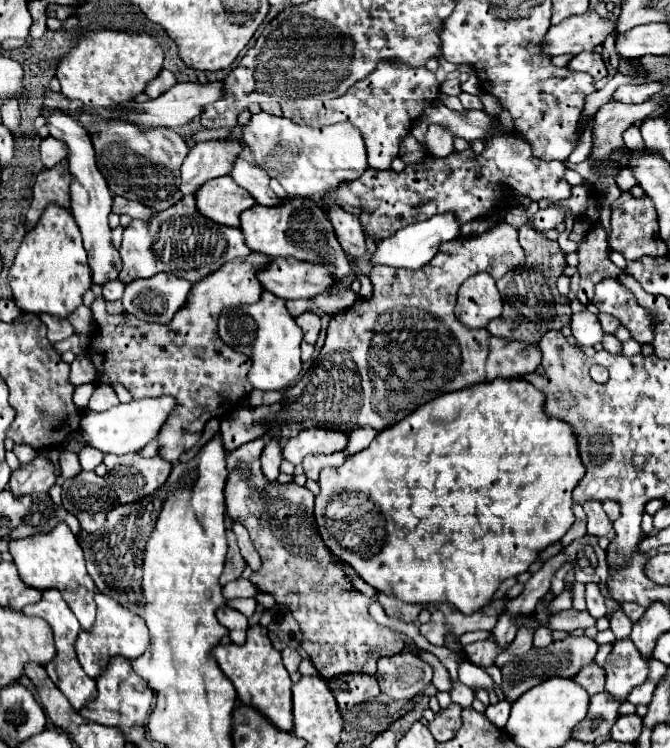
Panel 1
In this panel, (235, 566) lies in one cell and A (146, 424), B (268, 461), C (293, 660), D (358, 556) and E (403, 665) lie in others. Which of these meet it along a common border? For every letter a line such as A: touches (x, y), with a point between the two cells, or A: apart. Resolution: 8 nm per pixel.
A: apart
B: apart
C: apart
D: apart
E: apart

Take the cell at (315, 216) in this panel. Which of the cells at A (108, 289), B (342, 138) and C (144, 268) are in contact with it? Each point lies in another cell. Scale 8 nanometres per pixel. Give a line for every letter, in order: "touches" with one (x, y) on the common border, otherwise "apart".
A: apart
B: touches (302, 197)
C: touches (245, 239)

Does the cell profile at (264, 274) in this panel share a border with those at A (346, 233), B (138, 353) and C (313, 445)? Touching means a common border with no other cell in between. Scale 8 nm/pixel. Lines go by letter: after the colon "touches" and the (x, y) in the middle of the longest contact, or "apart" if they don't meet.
A: apart
B: touches (256, 274)
C: apart

